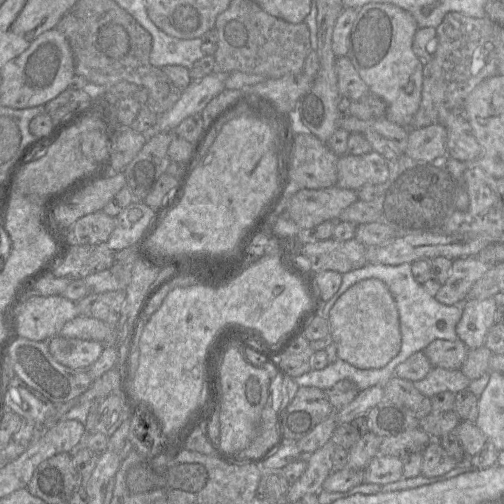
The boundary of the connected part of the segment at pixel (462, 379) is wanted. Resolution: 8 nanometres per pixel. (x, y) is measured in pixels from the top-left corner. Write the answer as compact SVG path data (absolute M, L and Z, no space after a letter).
M432 367L423 379L412 383L422 395L431 398L441 392L456 394L466 390L470 382L459 369Z

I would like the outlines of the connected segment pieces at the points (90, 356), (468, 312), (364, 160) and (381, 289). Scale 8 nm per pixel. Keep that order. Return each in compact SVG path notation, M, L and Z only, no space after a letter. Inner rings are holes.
M57 335L48 342L51 355L62 365L86 370L101 355L104 345L97 341L78 338L65 338Z
M494 297L483 300L465 300L462 304L462 316L456 325L458 338L468 349L484 345L490 328L495 324L497 303Z
M372 150L361 155L344 154L337 161L336 185L357 191L368 184L382 184L390 175L390 163Z
M376 278L350 286L329 311L329 339L336 346L337 358L358 369L379 369L387 365L401 348L399 314L386 284Z

